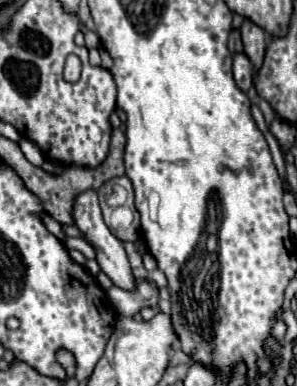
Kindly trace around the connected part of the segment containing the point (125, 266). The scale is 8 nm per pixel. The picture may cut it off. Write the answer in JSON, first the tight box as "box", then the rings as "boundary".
{"box":[73,189,135,289],"boundary":[[[93,189],[89,191],[83,191],[75,197],[73,201],[73,221],[75,225],[79,227],[83,239],[95,249],[95,259],[101,267],[103,273],[107,273],[107,277],[121,289],[133,289],[135,285],[135,279],[133,279],[133,273],[131,273],[131,267],[129,267],[129,261],[127,261],[127,255],[125,255],[125,249],[123,249],[123,243],[109,231],[109,227],[105,225],[103,221],[103,215],[101,215],[101,207],[99,207],[99,201],[97,201],[97,193]]]}

